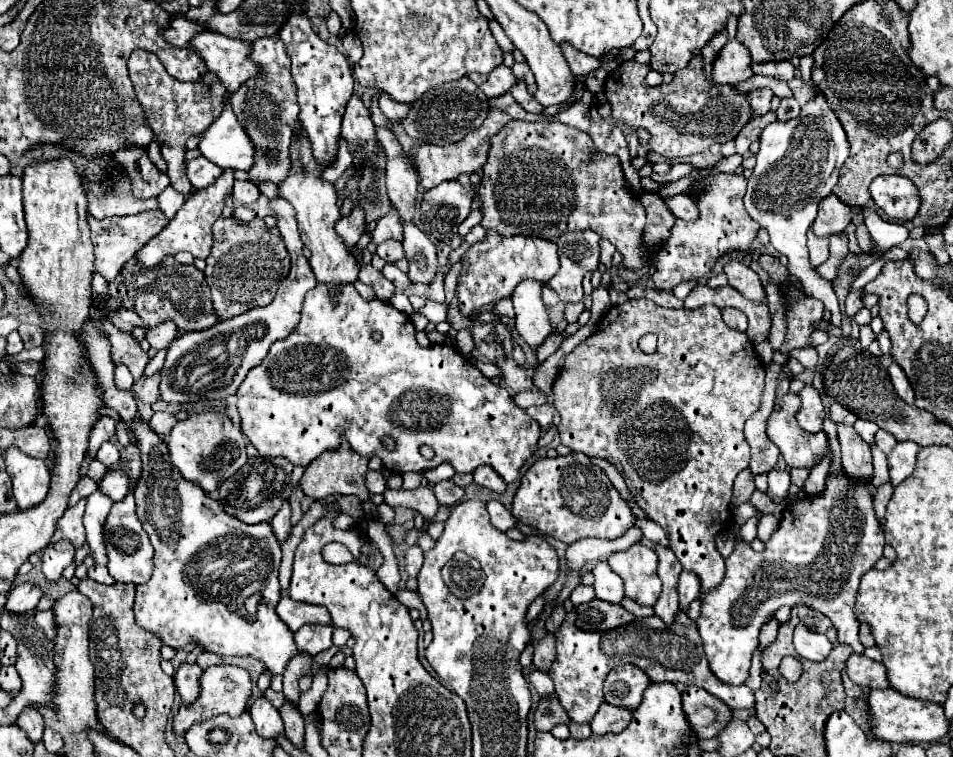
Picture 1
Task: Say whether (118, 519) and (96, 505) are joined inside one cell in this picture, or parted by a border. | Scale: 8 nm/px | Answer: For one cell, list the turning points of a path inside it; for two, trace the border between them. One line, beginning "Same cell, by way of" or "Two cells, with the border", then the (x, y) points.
Two cells, with the border (106, 566), (108, 565), (108, 553), (105, 545), (104, 528), (107, 517), (109, 516), (111, 509), (113, 508), (114, 502)

